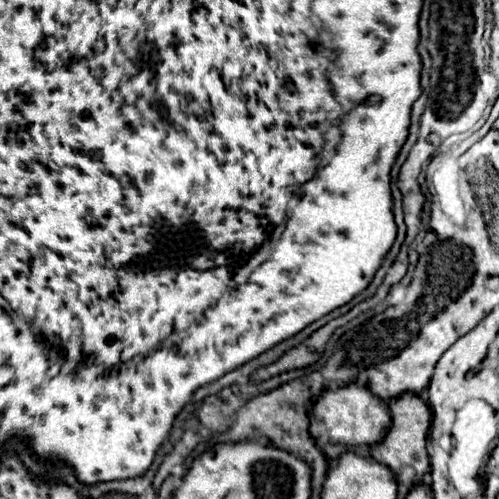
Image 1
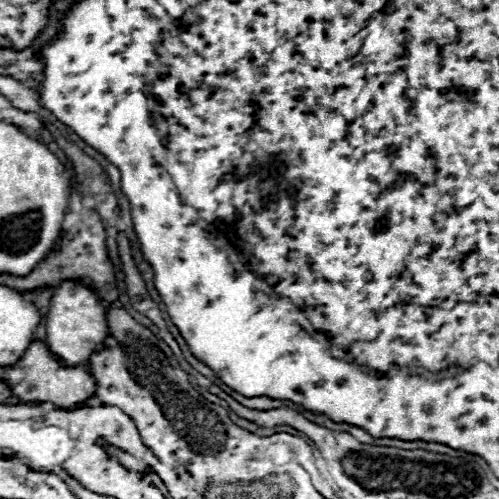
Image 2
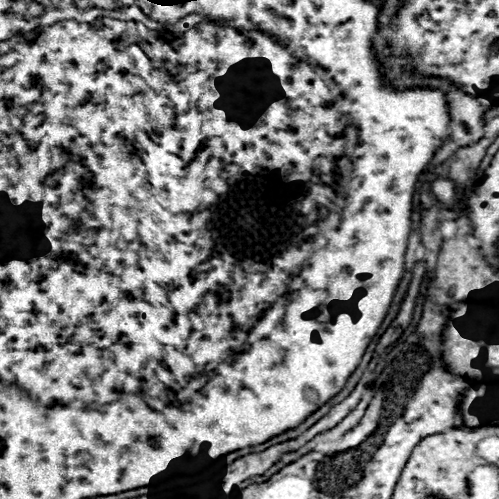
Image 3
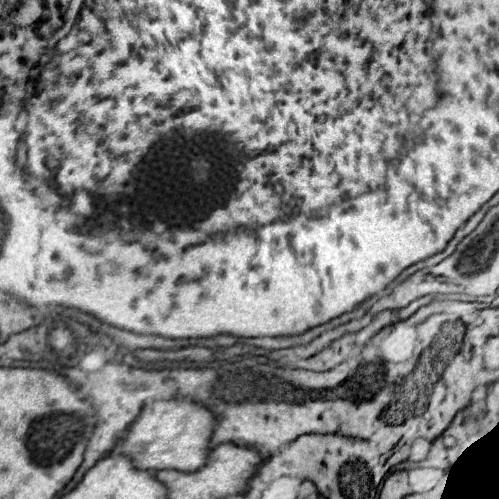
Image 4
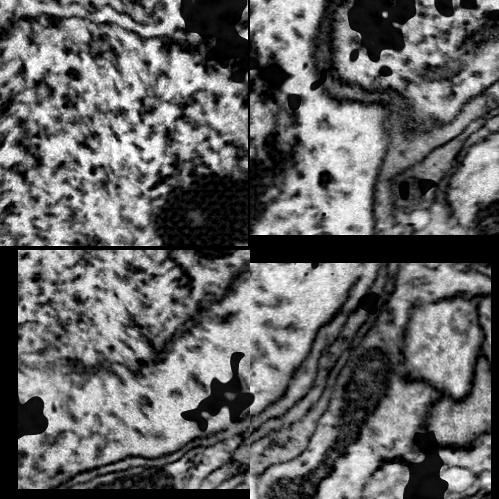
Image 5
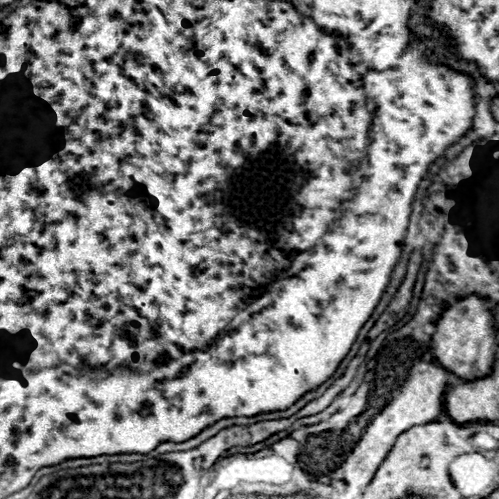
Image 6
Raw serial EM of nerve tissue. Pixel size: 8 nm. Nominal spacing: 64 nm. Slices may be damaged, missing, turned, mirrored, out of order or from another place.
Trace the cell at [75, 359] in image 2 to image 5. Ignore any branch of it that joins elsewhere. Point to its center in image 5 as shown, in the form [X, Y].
[431, 348]

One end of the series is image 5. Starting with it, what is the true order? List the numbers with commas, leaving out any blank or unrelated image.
5, 4, 3, 6, 1, 2

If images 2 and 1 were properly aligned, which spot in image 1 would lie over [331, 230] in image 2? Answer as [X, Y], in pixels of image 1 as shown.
[222, 181]

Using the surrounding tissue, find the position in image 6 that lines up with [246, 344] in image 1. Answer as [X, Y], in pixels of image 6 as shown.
[378, 254]

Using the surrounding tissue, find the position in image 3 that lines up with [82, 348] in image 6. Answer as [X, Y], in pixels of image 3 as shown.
[88, 388]

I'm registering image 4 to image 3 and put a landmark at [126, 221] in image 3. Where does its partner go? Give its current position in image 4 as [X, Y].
[260, 76]

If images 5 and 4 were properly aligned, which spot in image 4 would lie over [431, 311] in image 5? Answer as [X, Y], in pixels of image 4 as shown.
[142, 418]

